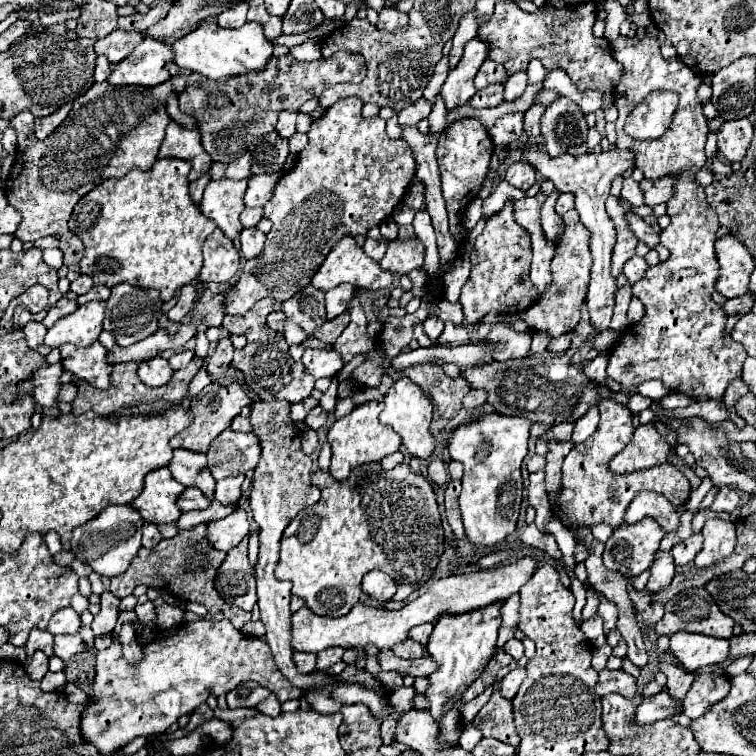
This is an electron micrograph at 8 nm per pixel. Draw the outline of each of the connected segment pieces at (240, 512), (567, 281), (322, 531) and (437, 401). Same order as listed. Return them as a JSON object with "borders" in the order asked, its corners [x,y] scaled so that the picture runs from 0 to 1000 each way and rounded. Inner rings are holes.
{"borders":[[[[313,672],[303,683],[276,690],[274,704],[276,704],[276,717],[284,725],[303,730],[308,722],[313,722],[329,706],[329,690],[327,690],[324,675]]],[[[753,278],[745,286],[745,291],[747,291],[747,310],[739,317],[734,339],[729,344],[731,373],[726,376],[726,386],[721,386],[721,392],[710,402],[700,405],[692,415],[687,415],[705,437],[718,437],[726,444],[742,444],[758,437],[761,429],[766,426],[766,405],[776,389],[779,354],[782,354],[782,333],[779,333],[782,307],[769,296],[763,278]]],[[[493,611],[470,619],[456,638],[440,635],[435,624],[425,622],[411,630],[411,638],[425,648],[425,661],[382,690],[372,712],[372,738],[364,751],[366,767],[388,770],[385,786],[403,794],[411,810],[422,815],[456,815],[470,799],[480,798],[487,790],[475,772],[488,754],[512,757],[522,767],[525,794],[536,794],[573,762],[586,733],[586,698],[573,643],[560,630],[546,627],[536,614],[522,616],[520,622],[507,622],[501,611]],[[525,733],[533,733],[538,741],[528,743]]],[[[573,481],[538,487],[536,497],[544,500],[549,508],[554,508],[554,513],[562,521],[567,521],[583,553],[591,553],[591,556],[610,542],[612,524],[623,516],[618,503],[612,500],[599,503],[586,492],[583,484],[573,484]]]]}

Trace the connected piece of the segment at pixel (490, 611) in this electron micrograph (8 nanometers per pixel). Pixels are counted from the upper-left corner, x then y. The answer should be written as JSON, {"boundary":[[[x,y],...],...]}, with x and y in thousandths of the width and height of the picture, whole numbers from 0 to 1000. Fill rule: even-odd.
{"boundary":[[[649,799],[647,804],[636,804],[631,810],[618,810],[610,815],[583,815],[578,820],[567,849],[565,849],[565,862],[573,876],[578,876],[578,886],[565,894],[565,913],[562,923],[567,929],[567,944],[575,950],[581,960],[578,981],[591,984],[591,987],[604,987],[607,974],[612,968],[610,958],[610,934],[612,934],[612,915],[618,907],[636,894],[647,873],[652,870],[655,862],[655,849],[657,849],[657,836],[663,828],[663,812],[660,812],[663,799]],[[597,923],[604,923],[599,937],[591,937],[591,929]]]}

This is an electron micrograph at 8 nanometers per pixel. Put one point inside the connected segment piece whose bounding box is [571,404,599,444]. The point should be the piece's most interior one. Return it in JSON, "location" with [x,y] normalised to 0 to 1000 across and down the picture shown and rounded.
{"location":[774,563]}

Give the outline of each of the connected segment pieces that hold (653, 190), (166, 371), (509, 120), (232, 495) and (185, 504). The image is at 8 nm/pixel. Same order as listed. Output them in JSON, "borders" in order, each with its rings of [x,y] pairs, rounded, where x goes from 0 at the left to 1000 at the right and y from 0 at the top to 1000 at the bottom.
{"borders":[[[[882,230],[877,235],[869,235],[869,238],[848,238],[848,251],[851,251],[851,259],[853,259],[853,270],[856,272],[869,272],[874,267],[882,267],[890,257],[893,257],[893,241],[901,238],[903,233],[896,233],[896,230]]],[[[208,468],[208,471],[197,474],[197,476],[189,476],[184,481],[184,487],[181,487],[181,497],[194,511],[221,508],[224,500],[226,500],[226,495],[229,495],[229,489],[226,489],[224,479],[213,468]]],[[[676,148],[668,151],[665,156],[660,156],[655,161],[655,167],[647,172],[649,185],[655,190],[668,190],[676,193],[679,188],[684,188],[692,177],[692,148]]],[[[311,630],[311,632],[298,632],[292,638],[287,638],[284,646],[284,661],[290,661],[298,669],[308,669],[316,667],[319,661],[319,640],[321,640],[324,630]]],[[[245,646],[245,651],[239,653],[239,661],[234,667],[239,667],[239,677],[247,677],[247,675],[276,672],[279,661],[261,646]]]]}

